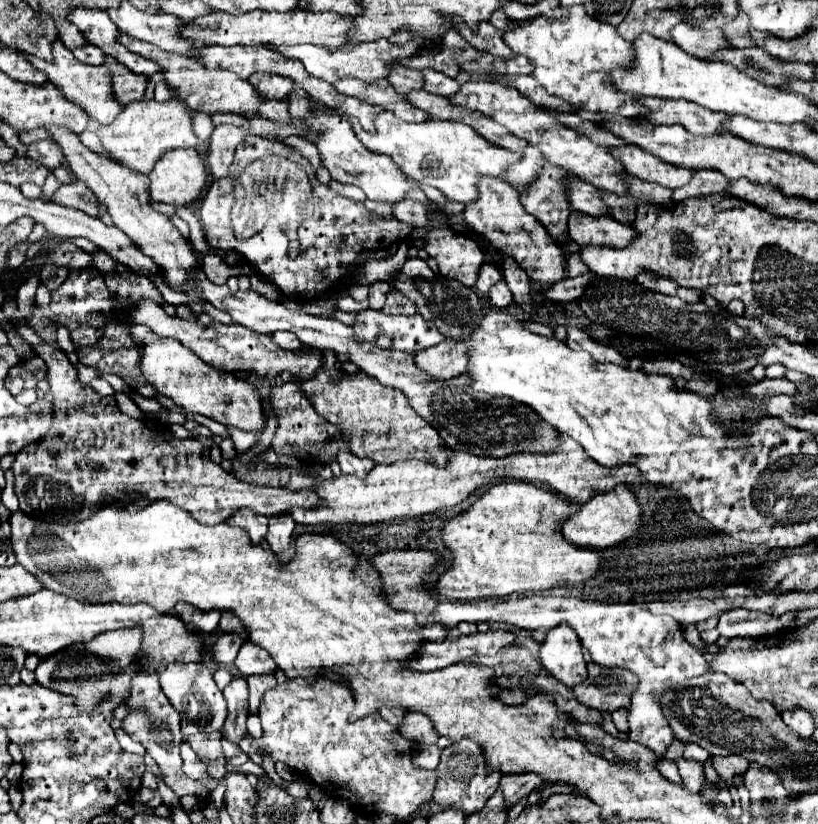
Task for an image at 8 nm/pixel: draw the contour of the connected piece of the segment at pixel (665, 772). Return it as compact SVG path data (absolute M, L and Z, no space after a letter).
M663 759L663 761L659 763L659 771L661 771L661 775L667 777L669 781L673 781L673 783L681 783L681 779L679 779L679 771L677 771L677 765L675 765L673 761Z

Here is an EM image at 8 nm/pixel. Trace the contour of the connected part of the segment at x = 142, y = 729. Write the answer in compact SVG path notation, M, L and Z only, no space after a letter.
M137 675L131 681L129 701L125 707L129 709L129 715L123 719L121 729L125 733L129 733L133 741L141 743L147 749L147 753L157 761L159 769L165 773L165 779L163 779L165 785L169 785L179 797L205 793L205 787L201 783L189 779L181 771L179 747L183 743L183 733L179 727L179 713L175 711L175 707L171 707L171 703L167 703L167 697L163 695L163 691L159 687L159 675Z

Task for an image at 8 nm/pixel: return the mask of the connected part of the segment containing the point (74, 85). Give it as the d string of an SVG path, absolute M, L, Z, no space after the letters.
M55 41L53 45L53 57L55 61L53 63L47 63L47 61L41 61L37 59L35 55L27 55L27 59L39 69L43 71L51 83L55 83L67 99L71 99L73 103L81 105L89 117L97 119L99 123L113 123L115 121L115 115L119 115L119 111L123 111L123 105L119 105L113 97L113 87L111 87L111 71L107 71L105 65L85 65L81 61L77 61L73 57L73 53L61 43L61 41Z

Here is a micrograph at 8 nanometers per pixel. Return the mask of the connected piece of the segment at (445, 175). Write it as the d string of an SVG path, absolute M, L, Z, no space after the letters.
M385 111L375 119L375 133L367 133L355 119L345 119L353 125L359 141L363 141L369 151L389 155L395 165L411 179L431 185L439 189L447 199L465 205L479 199L477 183L481 177L503 177L503 171L523 157L523 153L513 153L487 143L487 139L463 123L439 119L425 123L407 123L397 119L391 111Z

